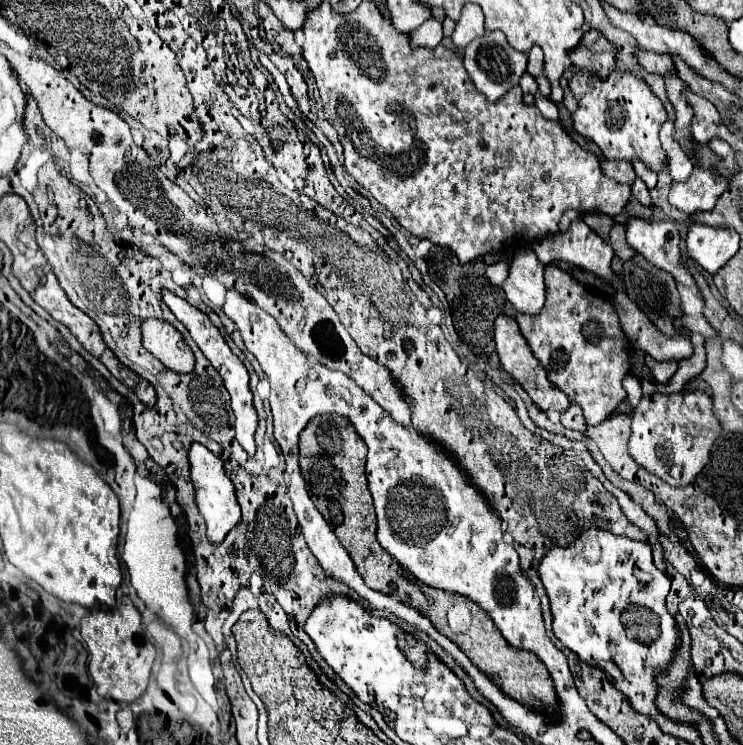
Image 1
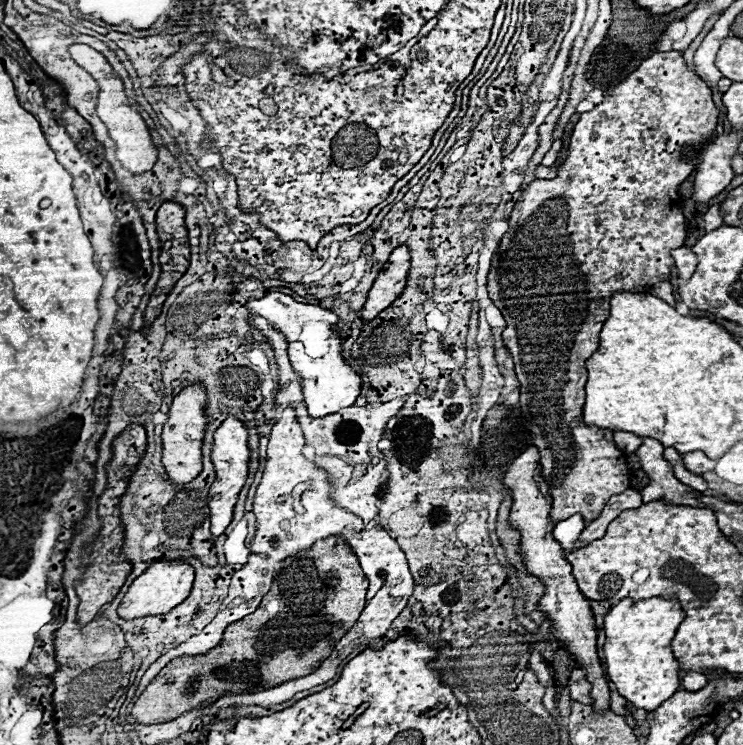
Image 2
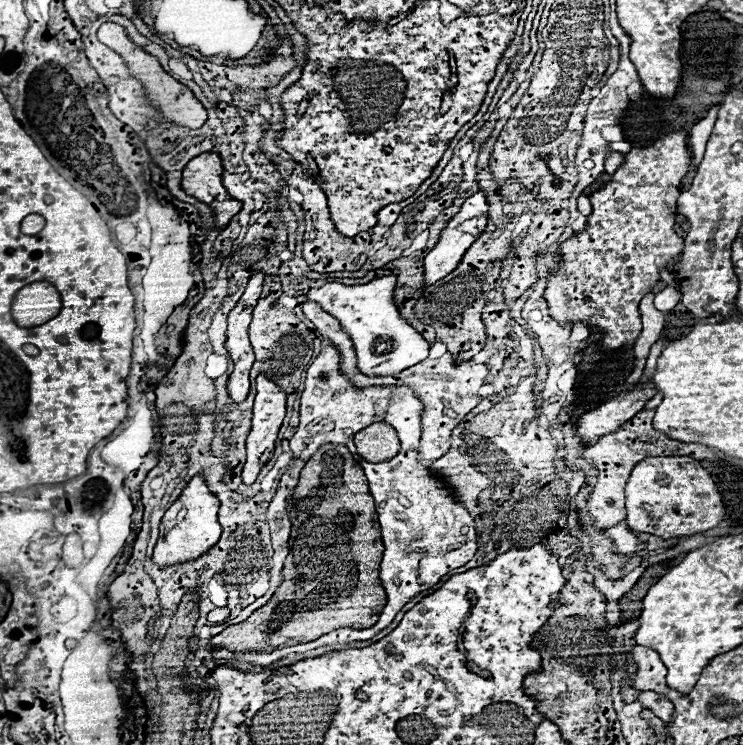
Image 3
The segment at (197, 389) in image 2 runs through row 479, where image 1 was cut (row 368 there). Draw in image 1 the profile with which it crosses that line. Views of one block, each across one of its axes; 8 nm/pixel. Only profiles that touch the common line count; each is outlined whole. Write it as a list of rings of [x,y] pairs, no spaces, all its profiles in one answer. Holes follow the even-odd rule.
[[[144,320],[142,322],[142,344],[144,348],[156,356],[166,368],[178,374],[192,374],[194,370],[194,354],[184,342],[182,334],[164,320]]]

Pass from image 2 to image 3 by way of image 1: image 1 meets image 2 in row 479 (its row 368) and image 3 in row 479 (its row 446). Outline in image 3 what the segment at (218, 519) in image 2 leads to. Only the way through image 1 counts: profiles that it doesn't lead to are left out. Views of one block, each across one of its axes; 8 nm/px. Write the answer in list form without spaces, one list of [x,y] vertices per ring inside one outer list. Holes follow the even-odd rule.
[[[264,372],[256,378],[256,388],[258,388],[258,394],[256,394],[256,400],[254,400],[252,430],[250,430],[248,442],[246,442],[248,460],[246,460],[244,470],[242,470],[242,482],[244,484],[254,484],[260,468],[270,460],[270,456],[274,452],[274,446],[276,446],[276,440],[278,440],[278,430],[280,430],[282,420],[286,416],[286,392],[284,392],[284,388],[280,388],[272,380],[268,380]]]

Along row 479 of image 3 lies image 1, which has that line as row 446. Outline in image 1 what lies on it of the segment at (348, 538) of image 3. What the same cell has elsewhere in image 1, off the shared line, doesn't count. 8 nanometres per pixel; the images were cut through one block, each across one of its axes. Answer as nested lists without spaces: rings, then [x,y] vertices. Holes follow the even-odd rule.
[[[338,414],[318,416],[300,434],[300,468],[308,484],[310,498],[336,532],[340,544],[348,550],[366,586],[414,606],[420,614],[430,618],[432,626],[436,626],[440,634],[450,638],[466,656],[470,656],[472,662],[488,674],[506,696],[552,718],[552,708],[558,708],[558,698],[546,666],[536,656],[520,648],[512,648],[492,618],[472,600],[420,584],[380,546],[376,540],[376,514],[364,466],[366,444],[346,418]]]

